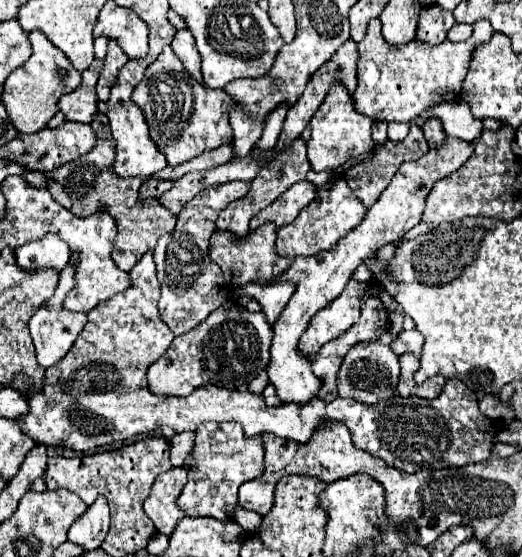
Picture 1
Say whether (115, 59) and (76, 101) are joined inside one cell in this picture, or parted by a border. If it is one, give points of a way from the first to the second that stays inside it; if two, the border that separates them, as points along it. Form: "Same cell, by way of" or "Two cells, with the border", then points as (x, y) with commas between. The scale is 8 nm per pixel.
Two cells, with the border (99, 102), (96, 93), (96, 85), (101, 70), (104, 66), (104, 59)

